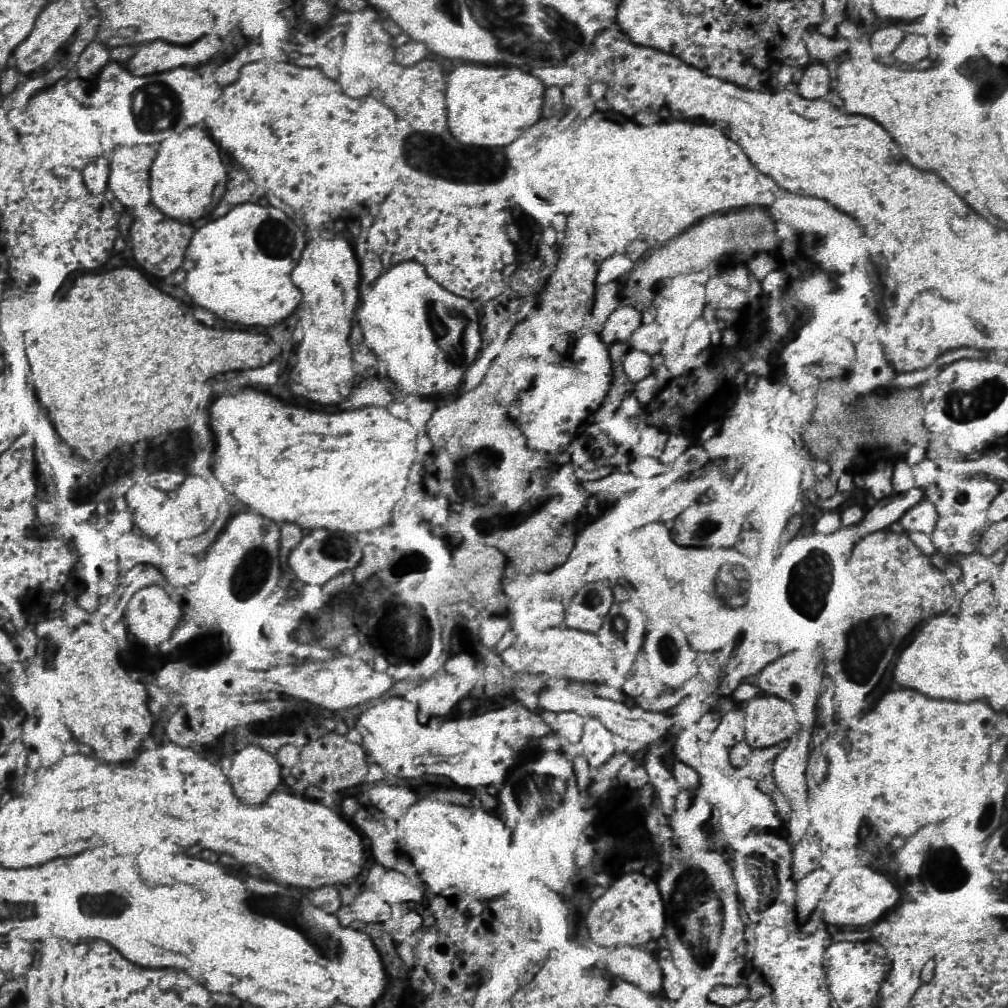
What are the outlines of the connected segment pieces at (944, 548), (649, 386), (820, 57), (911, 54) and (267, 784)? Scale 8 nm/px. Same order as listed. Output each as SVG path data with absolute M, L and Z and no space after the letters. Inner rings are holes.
M973 475L963 477L955 481L953 485L941 487L939 483L931 483L927 489L923 489L923 497L931 501L939 513L937 525L931 533L931 541L939 555L969 555L977 551L977 543L987 529L987 511L991 501L1003 491L1001 483L995 479L989 479L985 475Z
M649 375L649 377L645 377L645 379L641 379L641 381L637 381L635 383L635 387L633 387L633 395L639 399L639 403L651 403L653 401L653 397L657 395L657 379L655 379L655 375Z
M811 31L807 35L807 51L813 61L827 63L847 51L847 41L845 39L831 39L831 37L825 37L817 31Z
M909 33L905 35L905 39L901 41L901 45L895 49L893 57L901 63L917 63L921 59L927 59L929 57L929 47L927 47L927 41L923 35L915 35L915 33Z
M249 745L235 753L229 781L243 801L261 803L281 783L281 765L275 755L257 745Z

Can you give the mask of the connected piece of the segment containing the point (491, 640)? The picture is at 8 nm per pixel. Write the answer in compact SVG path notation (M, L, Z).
M495 617L495 619L487 619L483 625L481 625L481 631L479 631L479 641L485 645L485 647L493 647L509 629L509 621L503 619L503 617Z

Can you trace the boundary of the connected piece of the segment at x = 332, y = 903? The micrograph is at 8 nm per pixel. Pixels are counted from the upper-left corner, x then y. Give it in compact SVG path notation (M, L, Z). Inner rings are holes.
M319 887L319 889L311 891L309 897L311 897L311 901L313 901L317 907L325 909L327 913L337 913L339 907L343 905L343 903L341 903L341 895L339 895L339 891L337 891L335 887Z

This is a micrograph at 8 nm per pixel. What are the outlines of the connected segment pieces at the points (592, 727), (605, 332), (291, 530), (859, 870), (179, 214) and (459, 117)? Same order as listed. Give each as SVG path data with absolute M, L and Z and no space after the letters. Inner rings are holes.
M589 719L585 723L581 747L583 747L583 755L589 763L589 767L599 767L599 765L607 763L615 753L613 743L611 743L611 733L595 719Z
M619 307L605 321L599 337L601 337L601 341L605 345L625 343L625 341L629 341L631 333L639 325L641 325L641 319L639 319L639 311L637 309L633 309L633 307Z
M281 523L281 533L283 533L283 541L281 541L281 557L285 559L287 553L301 541L303 537L303 527L295 525L295 523Z
M823 853L819 867L829 869L833 875L831 885L827 887L819 907L821 917L827 925L833 925L833 927L869 925L899 901L899 891L891 885L891 881L885 875L869 867L851 867L850 854L839 854L836 857L836 853Z
M195 125L191 129L183 129L183 133L171 135L159 143L151 165L151 197L167 217L195 221L211 213L225 193L225 183L227 167L221 161L219 147L201 127Z
M461 63L455 67L447 81L447 121L449 133L463 145L477 147L507 147L511 145L521 131L529 129L541 119L543 103L543 83L531 73L517 67L497 67L497 65L479 65L479 63Z

